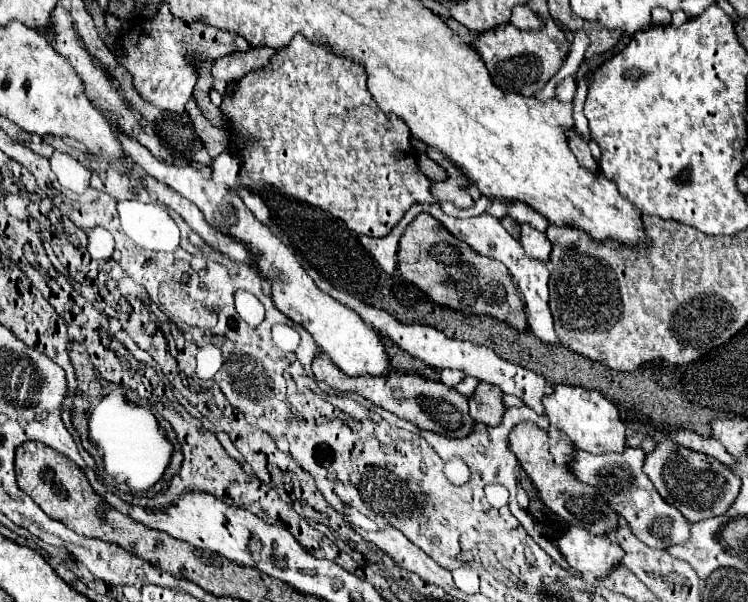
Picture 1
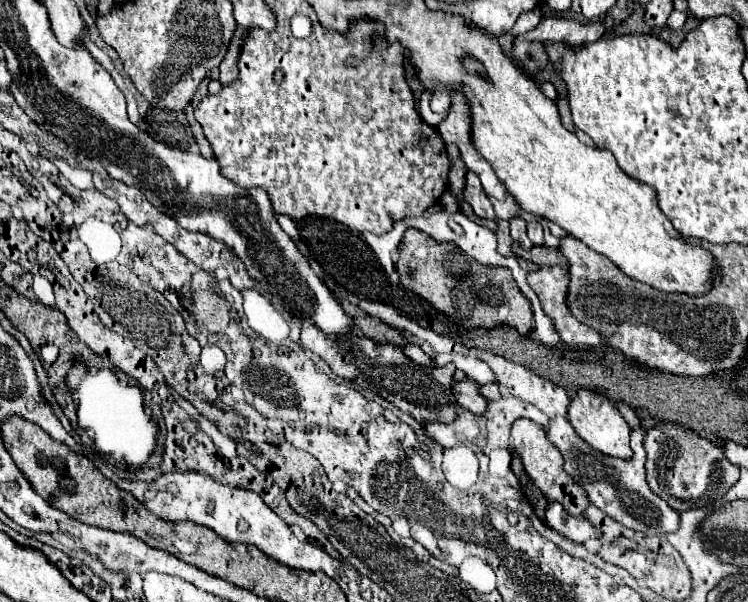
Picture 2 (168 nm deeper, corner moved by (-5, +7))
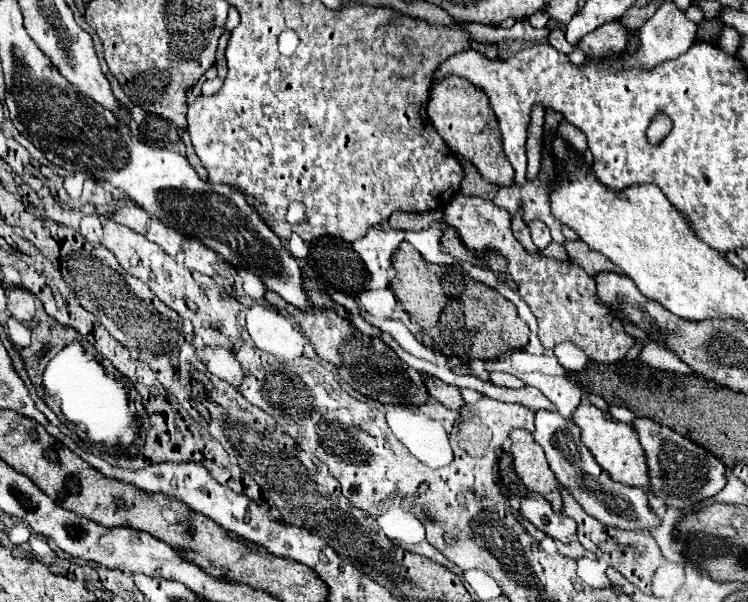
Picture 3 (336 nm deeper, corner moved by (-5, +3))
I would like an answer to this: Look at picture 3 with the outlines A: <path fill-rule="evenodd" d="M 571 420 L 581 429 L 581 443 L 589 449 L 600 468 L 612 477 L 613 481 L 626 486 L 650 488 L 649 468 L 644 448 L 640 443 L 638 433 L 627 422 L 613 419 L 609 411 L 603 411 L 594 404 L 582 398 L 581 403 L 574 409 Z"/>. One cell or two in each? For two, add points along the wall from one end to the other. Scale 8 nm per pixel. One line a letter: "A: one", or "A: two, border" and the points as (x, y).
A: one

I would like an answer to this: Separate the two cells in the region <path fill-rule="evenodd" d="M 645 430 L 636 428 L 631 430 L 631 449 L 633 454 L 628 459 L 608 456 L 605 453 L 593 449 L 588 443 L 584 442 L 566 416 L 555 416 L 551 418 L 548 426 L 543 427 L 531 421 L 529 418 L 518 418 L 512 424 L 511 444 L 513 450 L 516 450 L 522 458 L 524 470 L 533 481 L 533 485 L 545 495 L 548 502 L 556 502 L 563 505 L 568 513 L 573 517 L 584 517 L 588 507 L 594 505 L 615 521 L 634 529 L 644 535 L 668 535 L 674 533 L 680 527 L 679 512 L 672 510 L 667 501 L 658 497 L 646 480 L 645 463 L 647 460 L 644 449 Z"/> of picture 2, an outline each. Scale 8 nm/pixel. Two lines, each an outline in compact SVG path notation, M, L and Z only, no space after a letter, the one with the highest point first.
M555 416L555 418L551 418L545 429L547 431L548 439L558 448L562 455L566 473L568 473L581 488L584 488L588 498L590 498L590 502L594 506L600 508L602 512L608 514L609 517L613 517L613 519L618 521L618 523L621 523L621 525L648 536L670 536L671 533L674 533L679 529L679 512L672 510L667 501L658 497L658 495L652 491L652 488L646 480L645 463L647 456L643 444L645 430L642 428L631 430L631 449L633 454L628 459L622 459L620 457L608 456L605 453L601 453L600 451L593 449L593 447L590 447L588 443L584 442L581 437L576 434L576 430L572 428L572 424L568 421L566 416Z
M518 418L512 424L511 444L522 458L524 470L533 481L533 485L545 495L548 502L556 502L563 505L573 517L584 517L588 507L593 505L590 498L581 486L566 473L563 458L556 446L548 439L545 427L531 421L529 418Z

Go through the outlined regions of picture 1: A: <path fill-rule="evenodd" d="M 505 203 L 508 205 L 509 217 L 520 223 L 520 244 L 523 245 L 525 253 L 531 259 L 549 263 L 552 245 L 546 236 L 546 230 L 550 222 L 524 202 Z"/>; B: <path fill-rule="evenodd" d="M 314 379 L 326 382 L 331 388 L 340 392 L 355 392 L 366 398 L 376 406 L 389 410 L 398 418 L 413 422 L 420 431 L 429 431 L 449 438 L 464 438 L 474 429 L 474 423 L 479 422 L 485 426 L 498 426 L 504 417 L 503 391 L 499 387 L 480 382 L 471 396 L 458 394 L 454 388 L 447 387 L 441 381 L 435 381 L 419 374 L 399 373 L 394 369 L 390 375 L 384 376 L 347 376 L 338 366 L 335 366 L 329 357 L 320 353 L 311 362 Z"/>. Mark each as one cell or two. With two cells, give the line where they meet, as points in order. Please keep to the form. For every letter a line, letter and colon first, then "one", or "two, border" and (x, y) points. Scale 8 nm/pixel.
A: two, border (520, 224), (526, 222), (545, 233)
B: two, border (468, 397), (468, 415), (474, 422)

